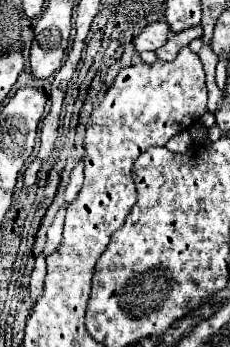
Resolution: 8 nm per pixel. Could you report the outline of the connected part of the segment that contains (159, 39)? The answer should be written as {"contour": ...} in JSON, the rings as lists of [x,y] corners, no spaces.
{"contour":[[[150,23],[136,39],[136,49],[138,51],[156,51],[162,47],[168,39],[170,27],[166,23]]]}

